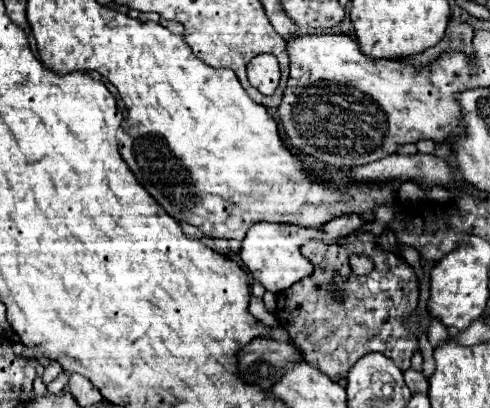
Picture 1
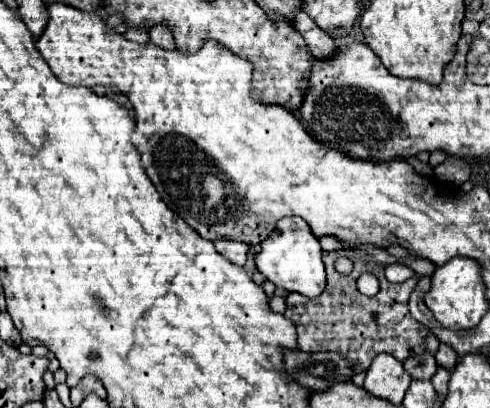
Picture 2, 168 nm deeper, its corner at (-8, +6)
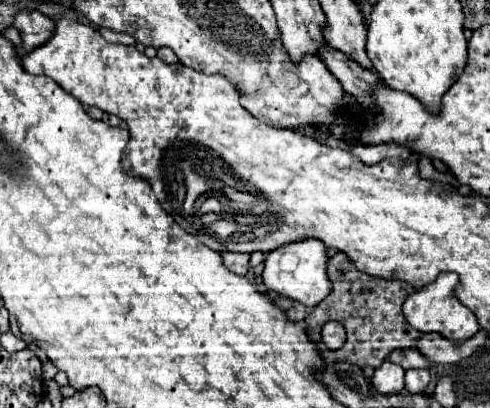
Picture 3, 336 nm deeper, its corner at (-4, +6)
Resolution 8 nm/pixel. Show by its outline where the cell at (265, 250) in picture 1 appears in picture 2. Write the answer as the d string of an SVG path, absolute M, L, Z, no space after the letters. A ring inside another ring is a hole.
M298 216L280 218L276 222L276 228L260 242L260 248L262 250L256 254L256 266L278 288L284 288L288 292L300 292L308 298L322 294L326 286L322 248L318 238L312 234L310 226L302 218Z

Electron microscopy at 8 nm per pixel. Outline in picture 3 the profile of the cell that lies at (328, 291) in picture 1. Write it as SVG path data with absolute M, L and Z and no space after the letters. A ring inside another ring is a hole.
M338 252L336 256L328 260L328 276L334 286L332 286L332 292L318 306L306 308L304 304L294 302L294 306L286 312L292 322L306 322L310 326L310 338L318 344L318 350L326 364L350 362L360 368L368 368L368 366L378 368L392 350L416 346L416 338L420 338L422 334L414 330L402 314L404 300L408 298L410 292L414 292L412 286L408 286L402 280L384 280L384 278L368 276L366 272L360 272L352 264L352 260L342 252ZM330 320L340 322L348 332L346 344L336 352L328 350L324 342L320 340L322 326Z

